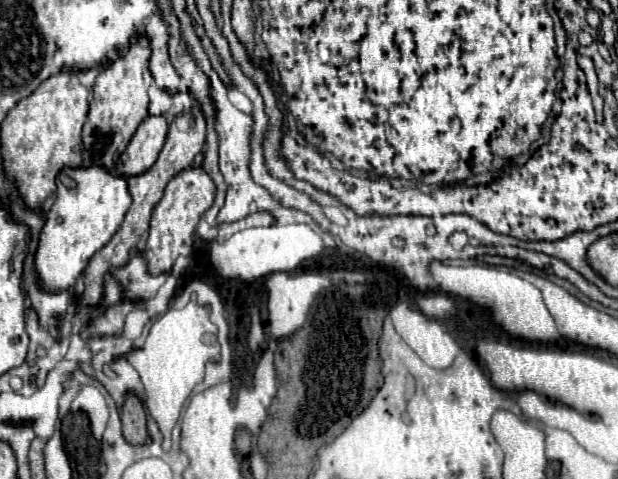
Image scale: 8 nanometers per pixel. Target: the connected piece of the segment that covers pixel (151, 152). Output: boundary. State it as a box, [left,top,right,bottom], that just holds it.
[116,116,168,178]

